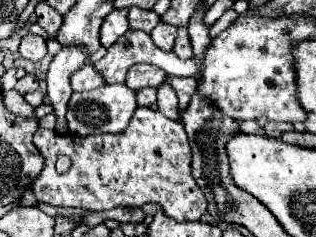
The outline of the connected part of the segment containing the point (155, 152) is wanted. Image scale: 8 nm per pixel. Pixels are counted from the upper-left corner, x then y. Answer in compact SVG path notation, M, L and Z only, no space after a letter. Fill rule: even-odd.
M138 107L130 119L130 125L122 133L80 137L72 133L58 135L56 131L38 129L34 133L34 145L44 157L44 169L32 183L38 203L48 203L54 207L80 207L86 211L106 211L114 207L142 207L144 203L154 201L162 205L164 213L176 221L198 221L206 213L206 197L190 173L192 151L184 125L180 121L170 121L160 111L152 111L150 107ZM58 155L68 155L72 161L66 173L58 173L54 167Z

